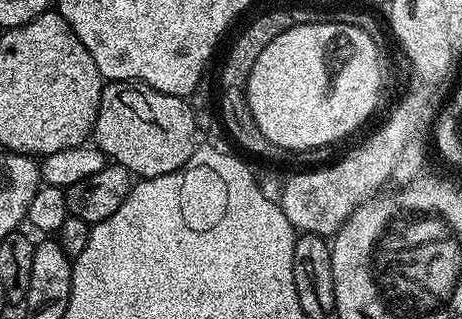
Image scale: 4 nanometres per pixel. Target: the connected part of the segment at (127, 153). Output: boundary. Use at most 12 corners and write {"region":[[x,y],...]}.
{"region":[[133,80],[104,83],[94,147],[135,178],[183,168],[195,112]]}

